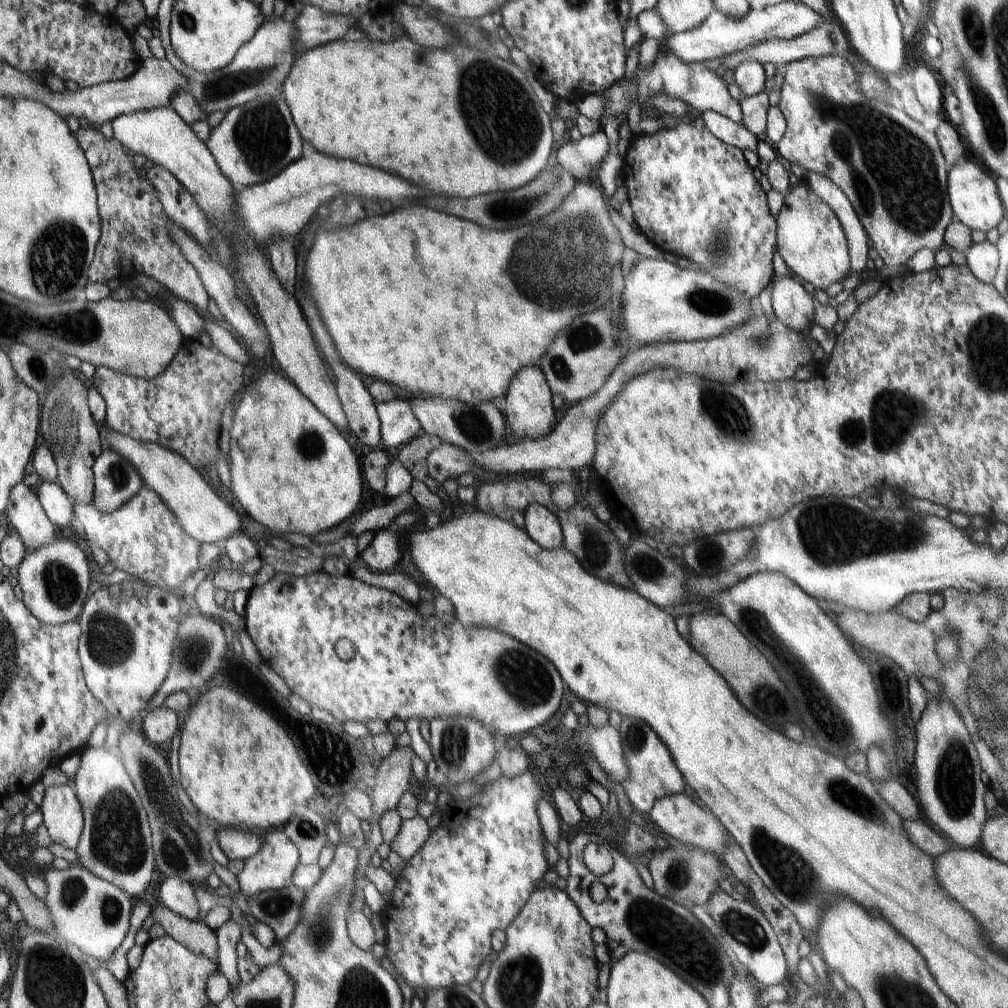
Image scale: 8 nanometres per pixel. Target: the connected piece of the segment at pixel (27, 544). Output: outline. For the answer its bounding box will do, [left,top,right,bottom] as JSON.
[5,482,58,555]

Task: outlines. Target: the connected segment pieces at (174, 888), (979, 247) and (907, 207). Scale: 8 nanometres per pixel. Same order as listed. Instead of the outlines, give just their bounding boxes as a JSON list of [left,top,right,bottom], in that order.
[[160,877,200,922],[964,241,999,285],[773,56,954,268]]

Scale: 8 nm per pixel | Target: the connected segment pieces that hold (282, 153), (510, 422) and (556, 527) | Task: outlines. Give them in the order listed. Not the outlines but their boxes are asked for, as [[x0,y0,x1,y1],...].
[[204,96,303,189],[499,366,556,440],[524,504,564,550]]

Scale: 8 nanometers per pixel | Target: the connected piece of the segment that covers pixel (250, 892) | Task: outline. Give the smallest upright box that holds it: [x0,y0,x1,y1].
[237,828,300,899]

